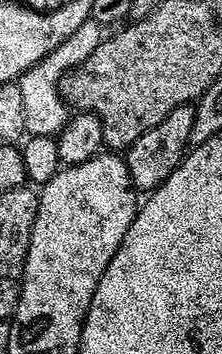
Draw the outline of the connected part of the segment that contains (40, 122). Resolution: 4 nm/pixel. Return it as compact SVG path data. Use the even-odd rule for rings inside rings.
M86 19L81 25L77 25L73 33L69 33L69 37L65 37L65 41L61 41L49 54L41 57L37 65L33 65L24 75L19 76L17 82L21 89L21 101L25 112L23 129L28 136L58 136L59 130L67 124L69 118L69 104L59 92L59 83L68 71L73 71L82 65L85 57L89 57L89 53L97 49L97 45L104 37L104 28L97 20Z

